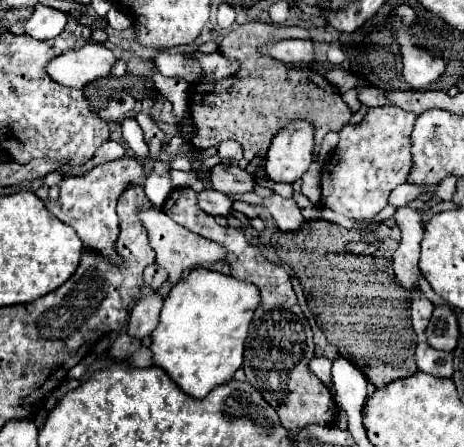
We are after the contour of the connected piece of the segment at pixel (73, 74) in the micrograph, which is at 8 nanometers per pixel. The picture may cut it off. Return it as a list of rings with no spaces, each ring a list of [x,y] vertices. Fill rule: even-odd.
[[[85,43],[65,55],[57,55],[57,59],[51,59],[45,71],[49,71],[53,81],[65,87],[83,89],[93,79],[109,77],[115,61],[115,55],[101,43]]]

